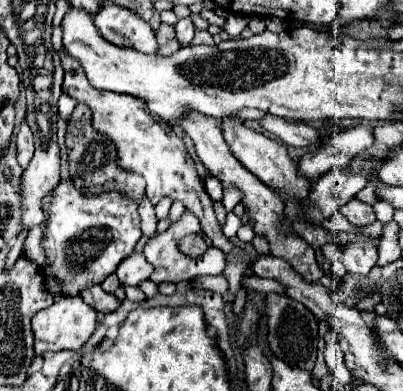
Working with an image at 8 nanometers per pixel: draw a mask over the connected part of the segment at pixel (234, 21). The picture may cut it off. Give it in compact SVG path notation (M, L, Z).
M230 14L228 20L226 20L224 30L230 36L240 36L240 32L246 28L246 24L248 24L248 16L244 16L244 14Z

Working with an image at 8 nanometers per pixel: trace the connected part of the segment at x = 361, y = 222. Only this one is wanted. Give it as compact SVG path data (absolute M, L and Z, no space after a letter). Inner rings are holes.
M352 198L342 210L340 210L348 220L350 224L354 226L368 226L376 220L376 214L374 214L374 208L366 202L360 202L358 198Z

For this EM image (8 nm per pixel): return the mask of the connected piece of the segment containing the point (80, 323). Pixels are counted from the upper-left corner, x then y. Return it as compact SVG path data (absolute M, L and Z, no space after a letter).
M58 296L56 302L44 310L40 310L34 318L32 318L32 330L36 336L34 342L34 352L36 354L44 354L48 350L58 352L58 350L78 350L96 330L98 322L98 312L96 308L92 308L90 304L86 304L80 296Z

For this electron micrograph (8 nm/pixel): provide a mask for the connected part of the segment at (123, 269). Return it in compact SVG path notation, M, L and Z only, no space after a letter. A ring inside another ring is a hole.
M134 252L128 258L124 258L118 264L116 276L120 278L120 284L130 284L130 286L138 286L140 282L148 280L152 274L152 266L146 262L144 252Z

